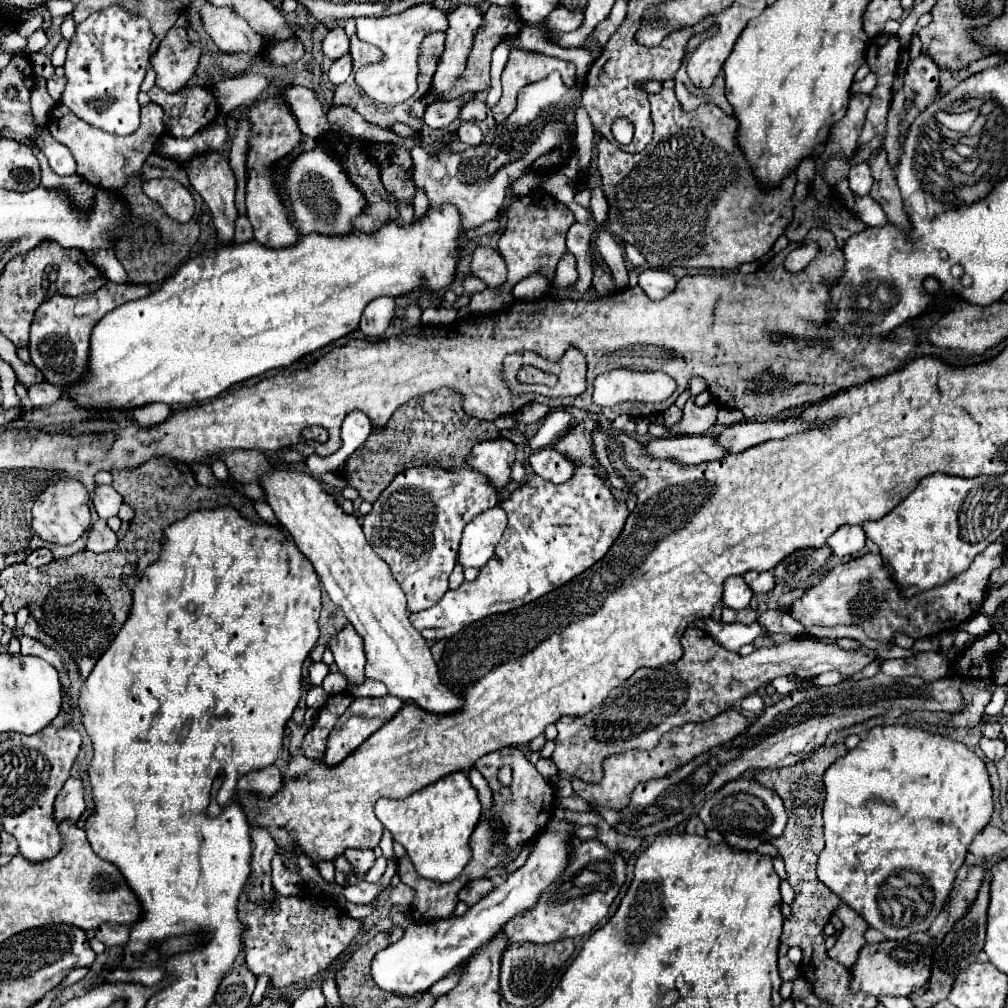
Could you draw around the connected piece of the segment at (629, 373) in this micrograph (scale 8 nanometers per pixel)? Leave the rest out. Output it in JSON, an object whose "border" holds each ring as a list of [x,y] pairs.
{"border":[[[614,369],[610,377],[594,381],[594,401],[602,407],[614,407],[624,401],[658,403],[668,399],[676,389],[676,381],[660,371],[636,373],[632,369]]]}

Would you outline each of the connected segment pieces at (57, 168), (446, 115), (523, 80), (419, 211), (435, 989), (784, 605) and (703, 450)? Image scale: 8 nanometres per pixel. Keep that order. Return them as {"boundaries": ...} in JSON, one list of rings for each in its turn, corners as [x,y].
{"boundaries":[[[[46,127],[40,129],[36,145],[48,157],[48,163],[56,175],[76,175],[76,161],[74,161],[70,149],[66,149],[58,141],[54,141],[54,137],[50,135],[50,131]]],[[[464,95],[460,99],[452,99],[452,101],[444,101],[444,103],[440,101],[440,105],[438,105],[438,101],[430,103],[424,111],[424,123],[432,129],[446,129],[446,127],[454,125],[458,119],[458,109],[462,107],[464,101],[470,101],[472,97],[474,95]]],[[[514,49],[502,73],[502,99],[492,109],[496,123],[502,123],[514,111],[516,95],[522,87],[548,77],[552,71],[560,71],[562,81],[568,87],[576,85],[576,67],[572,63],[566,63],[556,57],[546,57],[540,53]]],[[[416,191],[412,207],[414,207],[414,219],[420,221],[426,215],[426,211],[428,211],[428,199],[426,199],[426,195],[422,191]]],[[[460,969],[458,971],[454,971],[454,973],[450,973],[448,977],[444,977],[444,979],[440,979],[436,985],[432,985],[428,991],[430,993],[434,993],[434,995],[442,995],[442,993],[448,993],[458,981],[460,981],[460,977],[462,977],[462,973],[460,973]]],[[[792,589],[792,591],[784,593],[784,595],[778,599],[778,609],[788,611],[788,609],[790,609],[790,605],[794,603],[794,599],[798,599],[802,593],[804,593],[804,589]]],[[[678,435],[668,439],[652,439],[644,445],[646,455],[654,459],[674,459],[684,465],[696,465],[704,461],[722,459],[726,453],[714,443],[712,437],[702,435]]]]}

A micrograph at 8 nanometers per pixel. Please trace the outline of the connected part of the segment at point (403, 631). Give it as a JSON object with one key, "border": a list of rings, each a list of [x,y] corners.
{"border":[[[282,467],[262,479],[266,503],[274,509],[282,527],[292,535],[296,547],[314,565],[326,593],[344,611],[350,625],[364,639],[366,677],[388,687],[390,695],[402,701],[412,699],[430,713],[458,711],[462,699],[450,693],[438,679],[438,667],[428,643],[412,627],[406,609],[406,595],[394,581],[390,567],[366,543],[356,517],[346,515],[320,481]]]}

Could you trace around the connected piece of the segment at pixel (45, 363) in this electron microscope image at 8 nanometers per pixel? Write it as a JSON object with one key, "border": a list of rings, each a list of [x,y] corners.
{"border":[[[106,283],[94,293],[86,293],[80,297],[64,297],[52,295],[44,301],[32,321],[30,329],[30,357],[32,363],[44,373],[46,381],[66,389],[68,385],[78,383],[88,371],[88,355],[90,355],[90,333],[94,325],[118,305],[134,301],[138,297],[150,295],[148,285],[130,285],[130,283]]]}

